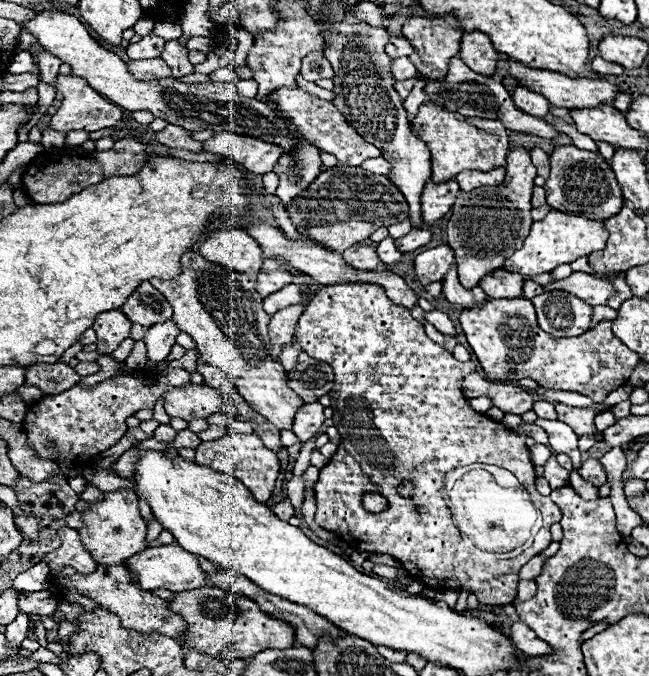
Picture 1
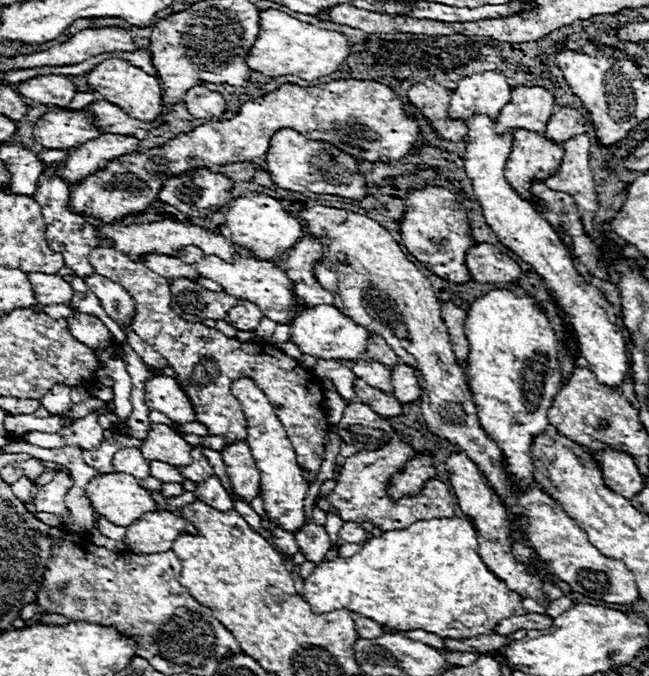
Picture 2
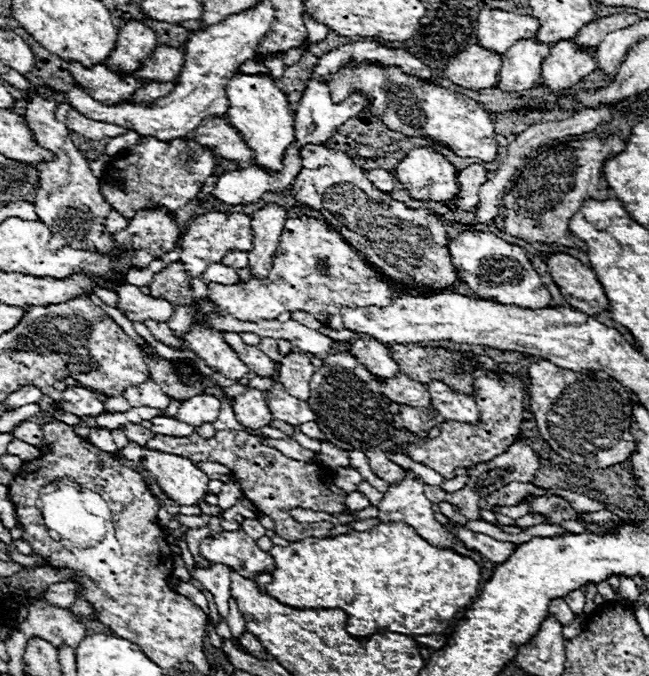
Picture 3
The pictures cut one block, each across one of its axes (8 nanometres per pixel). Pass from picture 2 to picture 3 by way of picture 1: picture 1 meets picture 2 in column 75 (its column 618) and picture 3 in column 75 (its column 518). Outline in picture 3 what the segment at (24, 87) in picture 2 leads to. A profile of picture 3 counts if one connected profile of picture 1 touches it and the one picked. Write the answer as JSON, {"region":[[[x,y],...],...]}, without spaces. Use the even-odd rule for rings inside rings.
{"region":[[[70,62],[70,74],[86,94],[102,104],[118,104],[120,100],[132,96],[144,82],[134,76],[122,76],[112,72],[106,64],[96,64],[94,68],[84,68],[78,62]]]}

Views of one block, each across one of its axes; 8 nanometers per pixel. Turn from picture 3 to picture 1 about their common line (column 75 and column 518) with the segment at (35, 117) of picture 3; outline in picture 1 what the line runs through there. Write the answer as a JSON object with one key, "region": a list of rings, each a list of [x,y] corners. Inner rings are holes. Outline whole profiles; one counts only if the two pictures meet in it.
{"region":[[[516,146],[508,152],[506,178],[502,184],[458,194],[452,206],[452,218],[448,222],[448,246],[456,254],[458,278],[464,288],[478,286],[486,274],[502,268],[504,260],[522,246],[532,226],[530,198],[534,190],[534,178],[536,166],[530,160],[528,148]]]}

